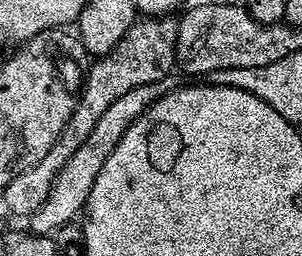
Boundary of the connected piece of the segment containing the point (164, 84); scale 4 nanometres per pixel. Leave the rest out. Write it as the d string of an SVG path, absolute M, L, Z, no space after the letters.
M168 75L153 83L133 87L133 91L125 91L125 95L120 95L109 107L109 111L105 111L105 115L101 115L101 119L97 119L96 125L93 126L93 132L85 138L85 143L81 143L81 147L77 147L73 159L69 159L69 163L65 163L65 167L61 167L61 171L53 183L53 191L49 193L49 199L29 218L30 224L35 224L39 228L36 230L39 231L54 231L63 225L72 224L78 218L75 216L78 213L80 216L84 212L89 195L93 191L93 183L97 179L101 167L105 167L105 159L109 159L109 155L113 155L113 147L117 147L117 143L125 135L125 131L129 131L131 124L153 102L164 97L166 93L180 88L180 85L181 81L178 81L175 75Z

